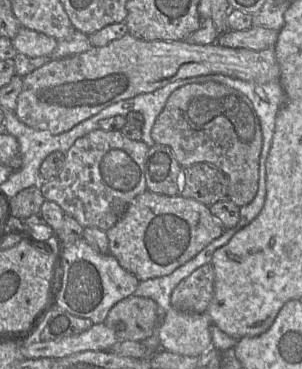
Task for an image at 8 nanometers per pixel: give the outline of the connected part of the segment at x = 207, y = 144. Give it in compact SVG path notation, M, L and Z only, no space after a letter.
M214 81L181 86L167 99L152 127L151 137L156 144L170 147L183 168L194 163L207 163L221 170L229 181L228 199L238 207L248 205L255 198L258 191L263 134L252 102L240 91Z

